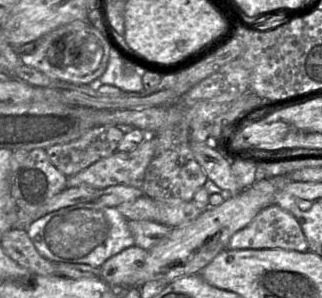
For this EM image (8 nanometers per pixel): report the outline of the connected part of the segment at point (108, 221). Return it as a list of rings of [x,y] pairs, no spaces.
[[[85,202],[44,215],[29,225],[26,232],[44,259],[52,263],[82,264],[100,269],[111,257],[135,246],[128,223],[115,207]]]

